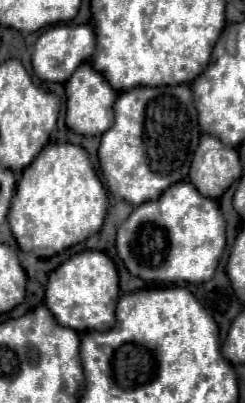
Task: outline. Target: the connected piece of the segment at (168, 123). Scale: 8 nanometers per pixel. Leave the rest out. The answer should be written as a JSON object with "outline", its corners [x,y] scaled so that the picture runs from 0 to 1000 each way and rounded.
{"outline":[[[751,208],[653,218],[563,213],[482,238],[465,283],[465,313],[416,333],[400,367],[408,417],[441,471],[547,511],[645,496],[686,462],[767,437],[808,362],[808,283],[784,258],[776,218]]]}

